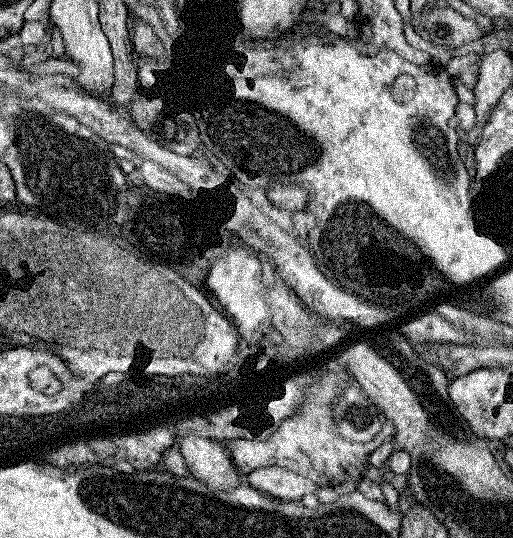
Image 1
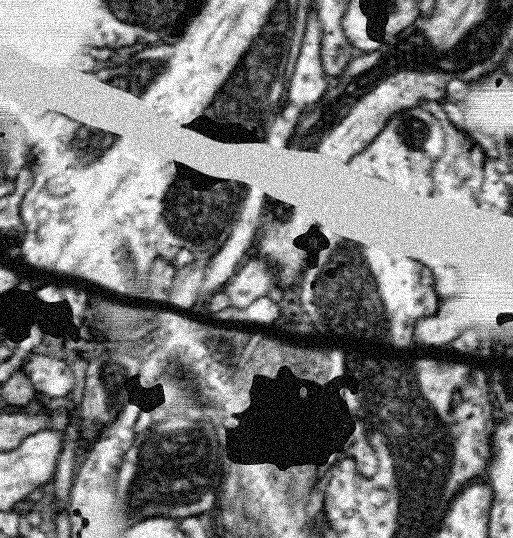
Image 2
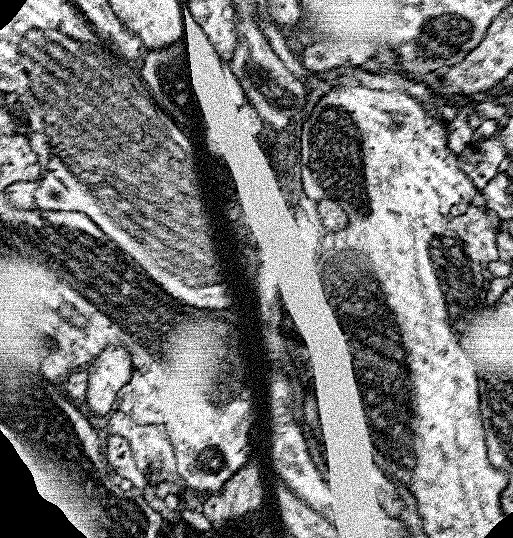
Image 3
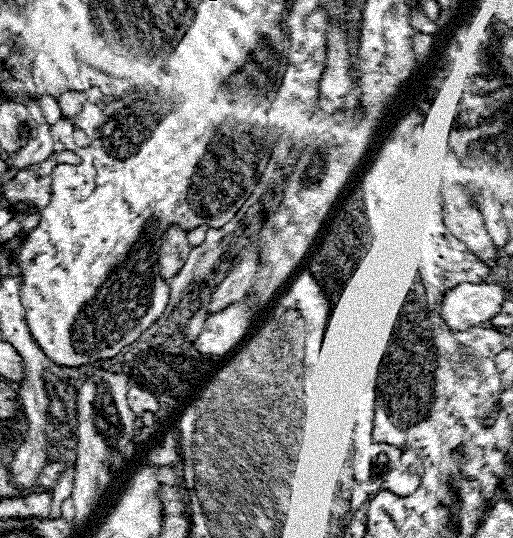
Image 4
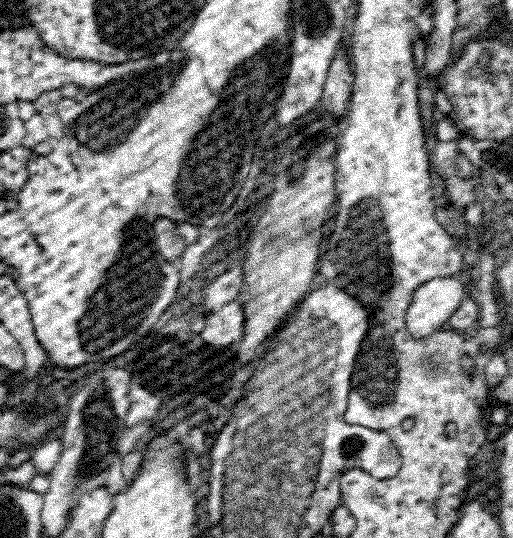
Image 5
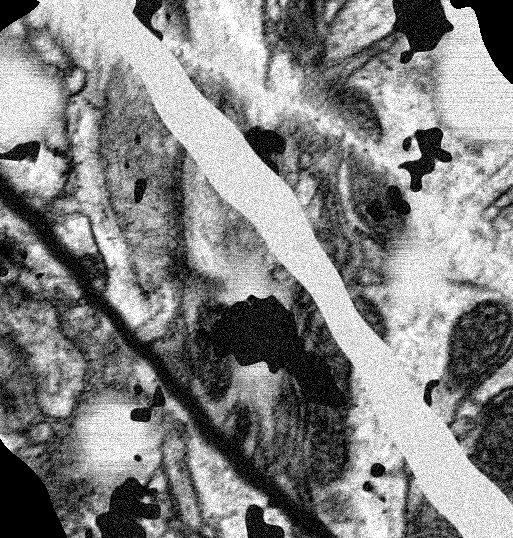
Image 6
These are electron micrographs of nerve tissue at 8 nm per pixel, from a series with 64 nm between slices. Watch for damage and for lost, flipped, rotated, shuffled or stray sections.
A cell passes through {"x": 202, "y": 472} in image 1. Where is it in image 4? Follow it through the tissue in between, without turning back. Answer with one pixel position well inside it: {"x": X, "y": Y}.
{"x": 473, "y": 304}

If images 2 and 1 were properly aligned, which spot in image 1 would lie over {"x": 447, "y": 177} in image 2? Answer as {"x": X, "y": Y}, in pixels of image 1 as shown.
{"x": 311, "y": 438}

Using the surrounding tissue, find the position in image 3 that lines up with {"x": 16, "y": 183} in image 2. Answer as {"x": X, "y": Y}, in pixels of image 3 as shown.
{"x": 484, "y": 194}

